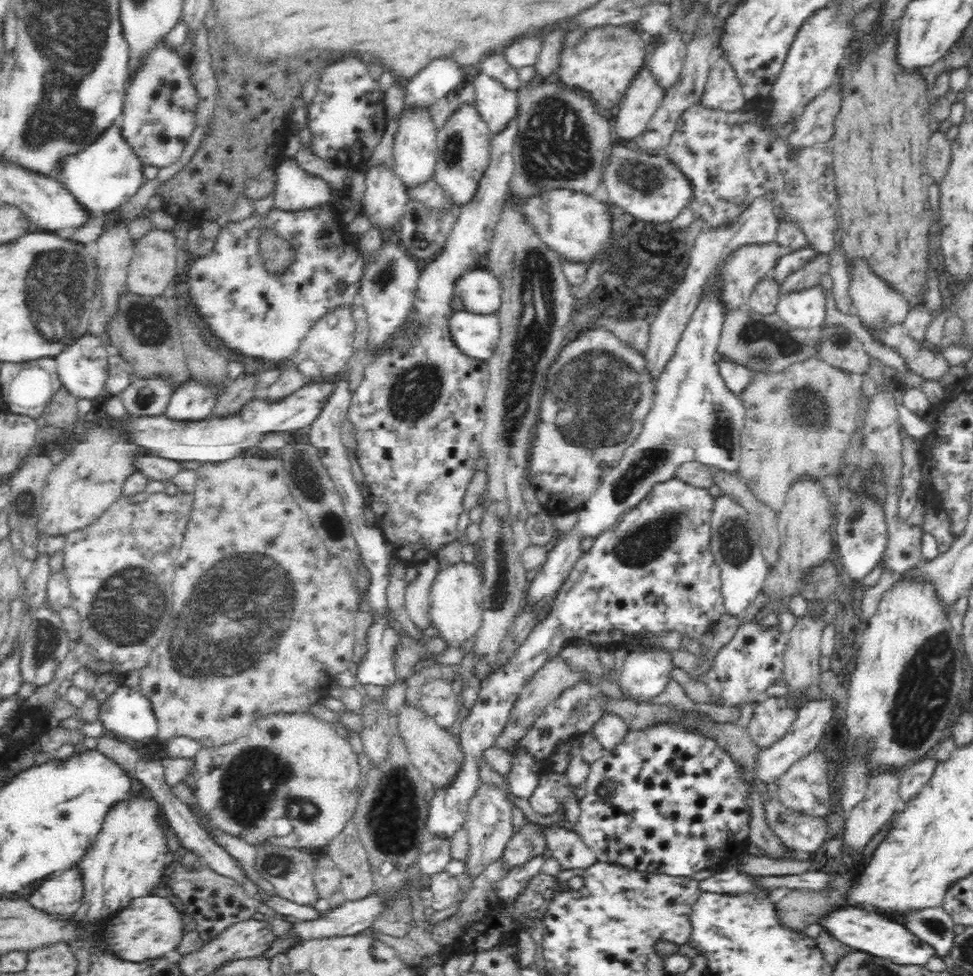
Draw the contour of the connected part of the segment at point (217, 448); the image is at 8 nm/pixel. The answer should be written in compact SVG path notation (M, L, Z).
M336 373L326 382L308 381L305 386L295 390L278 402L266 402L263 397L258 397L244 404L244 408L226 418L209 417L200 422L178 422L170 420L163 414L158 416L139 416L128 418L114 418L106 415L98 422L103 428L111 428L125 436L125 440L141 449L142 454L165 458L165 460L184 461L197 460L201 463L219 463L240 456L244 448L252 448L262 440L266 432L288 432L301 428L309 428L317 422L320 412L326 408L330 394L334 394L337 383L342 375Z

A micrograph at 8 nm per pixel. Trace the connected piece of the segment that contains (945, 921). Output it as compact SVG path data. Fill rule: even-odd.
M943 907L918 910L904 918L908 918L906 928L912 934L934 946L938 956L948 956L954 938L955 923Z

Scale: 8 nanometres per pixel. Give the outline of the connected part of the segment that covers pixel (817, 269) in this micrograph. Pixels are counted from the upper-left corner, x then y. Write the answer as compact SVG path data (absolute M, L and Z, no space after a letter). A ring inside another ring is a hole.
M820 253L814 260L810 260L808 264L802 266L800 270L786 275L779 286L779 293L781 295L790 294L817 286L820 277L826 274L828 269L828 257L826 254Z

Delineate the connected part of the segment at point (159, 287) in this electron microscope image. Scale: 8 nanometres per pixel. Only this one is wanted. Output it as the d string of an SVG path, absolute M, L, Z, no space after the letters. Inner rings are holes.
M155 227L134 242L132 260L130 260L127 274L127 292L153 299L162 297L179 272L176 265L178 250L179 241L171 231L158 230Z

